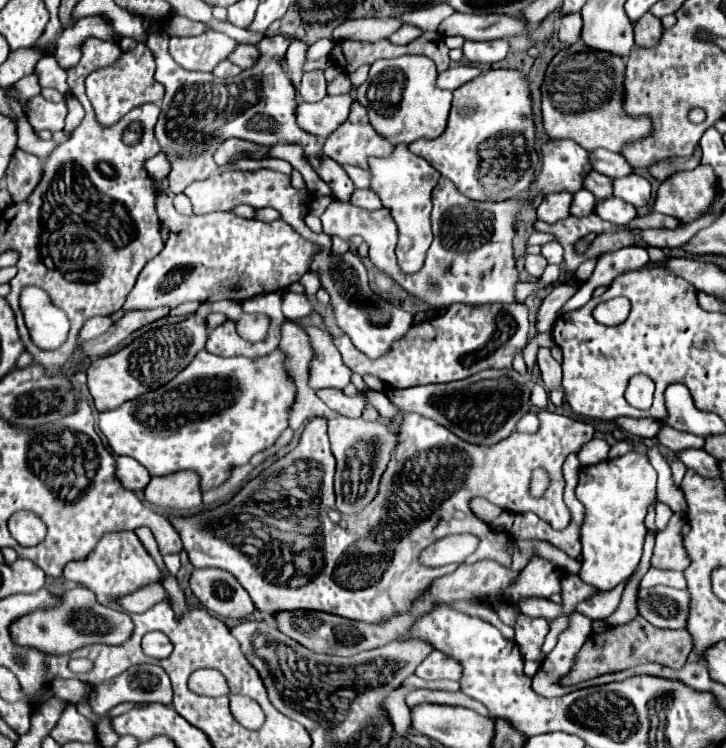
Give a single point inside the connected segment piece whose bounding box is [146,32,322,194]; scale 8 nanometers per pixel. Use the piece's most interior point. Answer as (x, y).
(199, 110)

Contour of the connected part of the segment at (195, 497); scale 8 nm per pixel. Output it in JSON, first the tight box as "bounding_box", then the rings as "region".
{"bounding_box":[144,470,202,512],"region":[[[180,470],[166,476],[156,476],[144,490],[146,500],[166,508],[168,512],[200,512],[202,490],[200,476],[192,470]]]}

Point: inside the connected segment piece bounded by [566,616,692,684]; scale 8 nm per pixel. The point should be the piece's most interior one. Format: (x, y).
(621, 647)

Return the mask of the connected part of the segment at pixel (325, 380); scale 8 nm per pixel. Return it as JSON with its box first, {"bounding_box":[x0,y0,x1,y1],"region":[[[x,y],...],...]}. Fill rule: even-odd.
{"bounding_box":[302,326,350,390],"region":[[[302,326],[310,338],[314,358],[308,368],[308,384],[314,390],[320,388],[344,388],[350,384],[350,370],[342,364],[340,352],[336,350],[328,332],[322,332],[316,326]]]}

